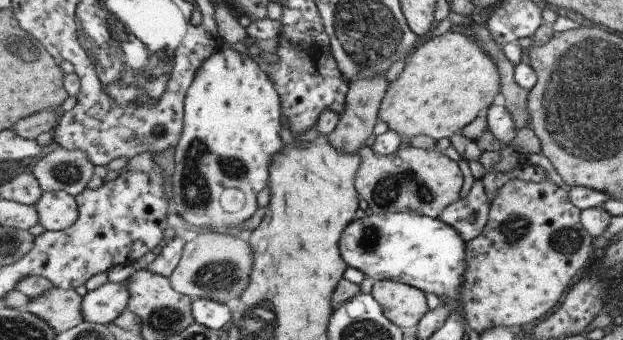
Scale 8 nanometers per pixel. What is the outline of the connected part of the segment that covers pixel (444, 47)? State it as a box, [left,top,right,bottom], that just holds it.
[378,29,501,142]

